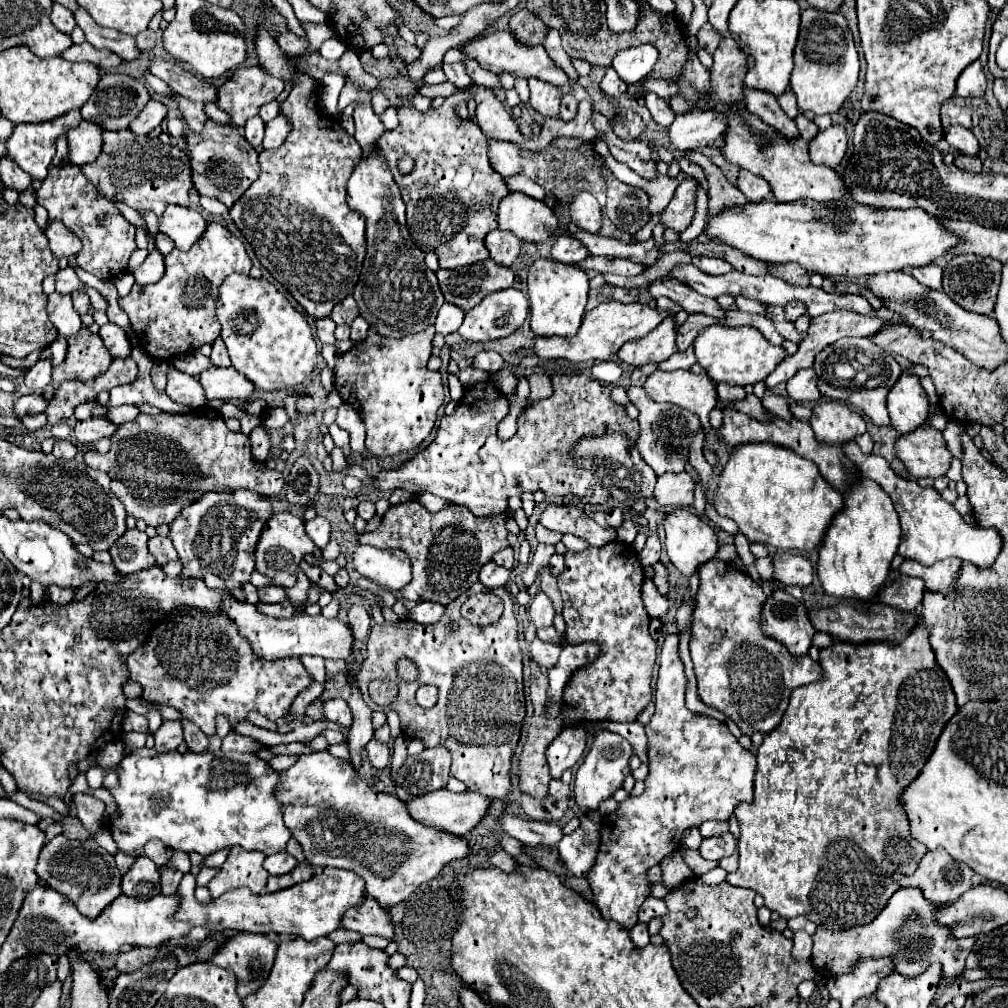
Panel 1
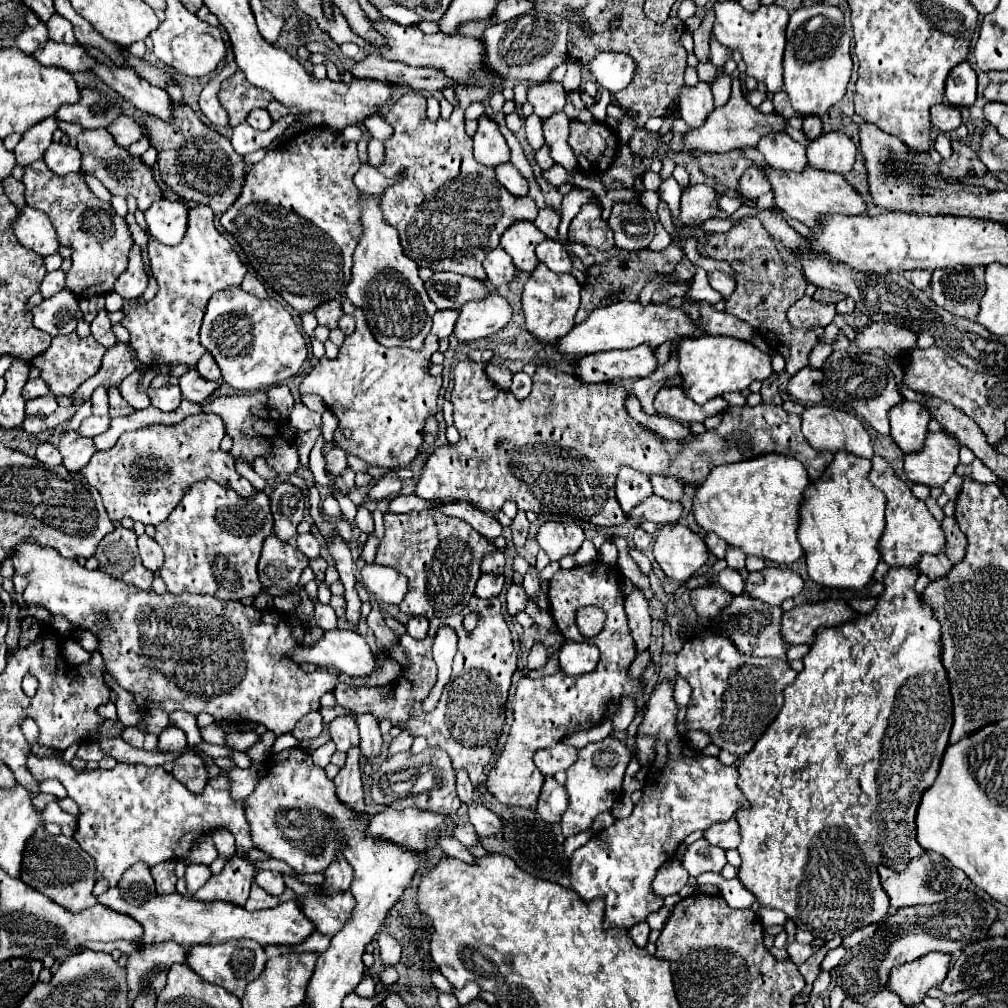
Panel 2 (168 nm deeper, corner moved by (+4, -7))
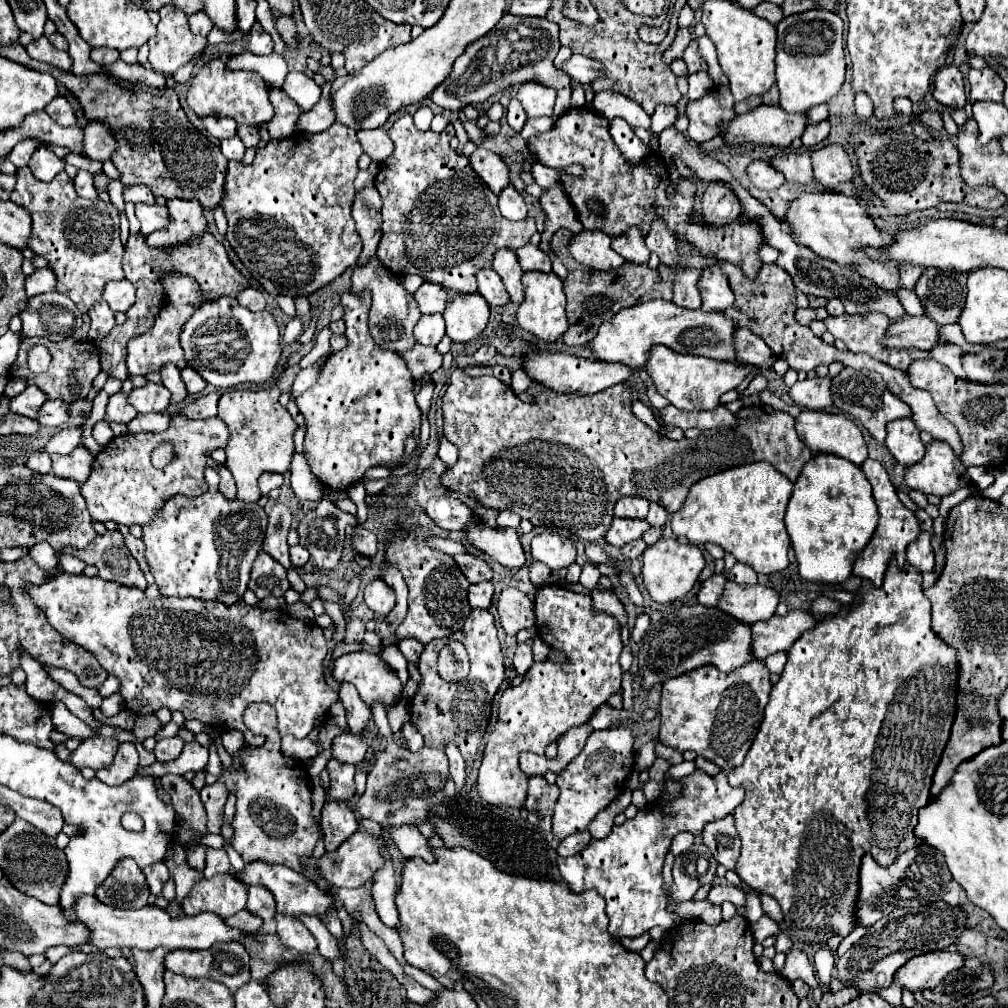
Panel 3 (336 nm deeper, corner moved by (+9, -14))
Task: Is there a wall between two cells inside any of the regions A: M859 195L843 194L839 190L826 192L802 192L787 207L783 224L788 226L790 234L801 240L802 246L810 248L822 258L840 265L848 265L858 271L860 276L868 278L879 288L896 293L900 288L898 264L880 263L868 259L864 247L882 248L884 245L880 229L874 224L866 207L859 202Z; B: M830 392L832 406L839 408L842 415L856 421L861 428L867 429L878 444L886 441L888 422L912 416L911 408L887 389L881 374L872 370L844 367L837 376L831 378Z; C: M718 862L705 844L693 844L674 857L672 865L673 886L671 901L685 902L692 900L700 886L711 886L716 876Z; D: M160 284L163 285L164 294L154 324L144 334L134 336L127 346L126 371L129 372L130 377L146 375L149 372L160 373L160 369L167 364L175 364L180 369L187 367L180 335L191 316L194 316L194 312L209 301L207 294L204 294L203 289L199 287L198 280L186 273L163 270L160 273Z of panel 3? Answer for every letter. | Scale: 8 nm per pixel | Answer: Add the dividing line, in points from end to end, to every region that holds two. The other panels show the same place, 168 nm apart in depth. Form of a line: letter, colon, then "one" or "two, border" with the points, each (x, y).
A: one
B: one
C: one
D: one

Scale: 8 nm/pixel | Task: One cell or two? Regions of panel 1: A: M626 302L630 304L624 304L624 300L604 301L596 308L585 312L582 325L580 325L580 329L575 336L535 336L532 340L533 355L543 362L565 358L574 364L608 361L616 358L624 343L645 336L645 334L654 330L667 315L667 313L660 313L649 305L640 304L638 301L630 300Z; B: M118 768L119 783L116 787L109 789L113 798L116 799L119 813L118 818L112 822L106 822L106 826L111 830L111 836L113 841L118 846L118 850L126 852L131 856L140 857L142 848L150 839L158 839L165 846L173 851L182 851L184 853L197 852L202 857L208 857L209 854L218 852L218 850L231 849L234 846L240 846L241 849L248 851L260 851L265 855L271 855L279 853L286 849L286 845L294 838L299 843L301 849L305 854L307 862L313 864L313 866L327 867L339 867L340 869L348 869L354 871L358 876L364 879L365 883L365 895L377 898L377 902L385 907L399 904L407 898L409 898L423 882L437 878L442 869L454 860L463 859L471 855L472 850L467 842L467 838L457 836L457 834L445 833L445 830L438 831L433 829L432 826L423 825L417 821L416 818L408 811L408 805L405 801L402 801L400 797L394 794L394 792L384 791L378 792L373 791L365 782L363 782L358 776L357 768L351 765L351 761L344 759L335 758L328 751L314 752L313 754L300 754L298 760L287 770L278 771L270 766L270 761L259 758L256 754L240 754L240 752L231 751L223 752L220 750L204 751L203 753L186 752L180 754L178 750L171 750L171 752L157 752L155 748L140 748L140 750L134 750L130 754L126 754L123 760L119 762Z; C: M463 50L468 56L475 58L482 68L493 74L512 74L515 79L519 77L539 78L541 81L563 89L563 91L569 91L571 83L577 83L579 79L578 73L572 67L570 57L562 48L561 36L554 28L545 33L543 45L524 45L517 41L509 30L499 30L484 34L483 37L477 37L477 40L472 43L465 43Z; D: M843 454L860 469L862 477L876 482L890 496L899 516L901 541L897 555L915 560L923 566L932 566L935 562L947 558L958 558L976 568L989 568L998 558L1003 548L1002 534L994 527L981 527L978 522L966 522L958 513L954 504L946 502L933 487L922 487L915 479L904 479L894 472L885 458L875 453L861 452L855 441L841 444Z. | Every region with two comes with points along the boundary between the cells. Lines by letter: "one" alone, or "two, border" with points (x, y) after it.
A: one
B: two, border (282, 772), (275, 789), (275, 796), (284, 807), (283, 823), (288, 828), (291, 837)
C: two, border (543, 45), (546, 53), (565, 71), (573, 82)
D: one

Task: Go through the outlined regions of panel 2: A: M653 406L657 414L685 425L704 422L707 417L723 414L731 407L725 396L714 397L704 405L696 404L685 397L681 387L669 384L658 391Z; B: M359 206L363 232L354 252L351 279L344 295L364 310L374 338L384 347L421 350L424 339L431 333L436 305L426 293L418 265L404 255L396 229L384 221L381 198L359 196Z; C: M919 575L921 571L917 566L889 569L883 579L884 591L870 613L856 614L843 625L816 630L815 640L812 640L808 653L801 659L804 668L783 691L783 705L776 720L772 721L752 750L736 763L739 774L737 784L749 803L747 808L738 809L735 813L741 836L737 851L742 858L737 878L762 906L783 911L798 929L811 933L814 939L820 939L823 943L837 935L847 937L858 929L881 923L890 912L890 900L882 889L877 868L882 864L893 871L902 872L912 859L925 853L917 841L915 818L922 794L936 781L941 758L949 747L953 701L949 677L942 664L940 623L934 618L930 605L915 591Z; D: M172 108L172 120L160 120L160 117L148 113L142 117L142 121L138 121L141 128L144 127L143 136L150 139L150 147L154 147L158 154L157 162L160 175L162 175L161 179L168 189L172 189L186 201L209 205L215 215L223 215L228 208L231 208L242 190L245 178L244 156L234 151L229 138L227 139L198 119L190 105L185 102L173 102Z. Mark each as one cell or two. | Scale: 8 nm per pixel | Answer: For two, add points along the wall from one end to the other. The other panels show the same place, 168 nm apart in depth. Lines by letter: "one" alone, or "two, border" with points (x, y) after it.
A: one
B: one
C: one
D: one

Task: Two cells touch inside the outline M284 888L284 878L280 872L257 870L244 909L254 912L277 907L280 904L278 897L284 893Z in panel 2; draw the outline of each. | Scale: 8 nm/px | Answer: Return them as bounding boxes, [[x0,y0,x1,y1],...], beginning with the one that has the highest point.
[[254,870,285,897],[243,883,280,912]]

